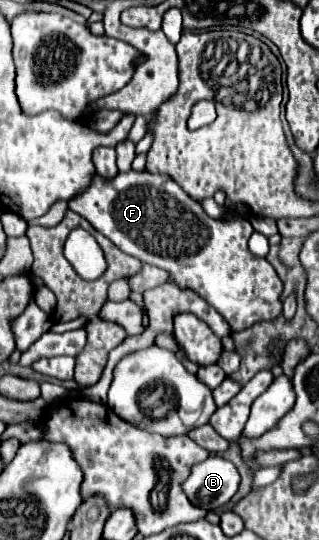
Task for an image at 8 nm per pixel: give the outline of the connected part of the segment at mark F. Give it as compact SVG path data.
M146 170L118 172L112 180L100 180L100 176L92 176L92 188L76 196L76 200L68 200L68 208L86 218L124 254L138 258L142 264L164 268L178 288L192 288L192 292L212 304L212 308L216 308L216 312L228 320L232 334L250 328L258 320L270 320L282 314L282 280L266 258L258 258L248 250L248 240L254 232L250 222L236 212L226 212L224 220L212 220L200 208L200 204L192 202L192 198L168 176L150 174Z

